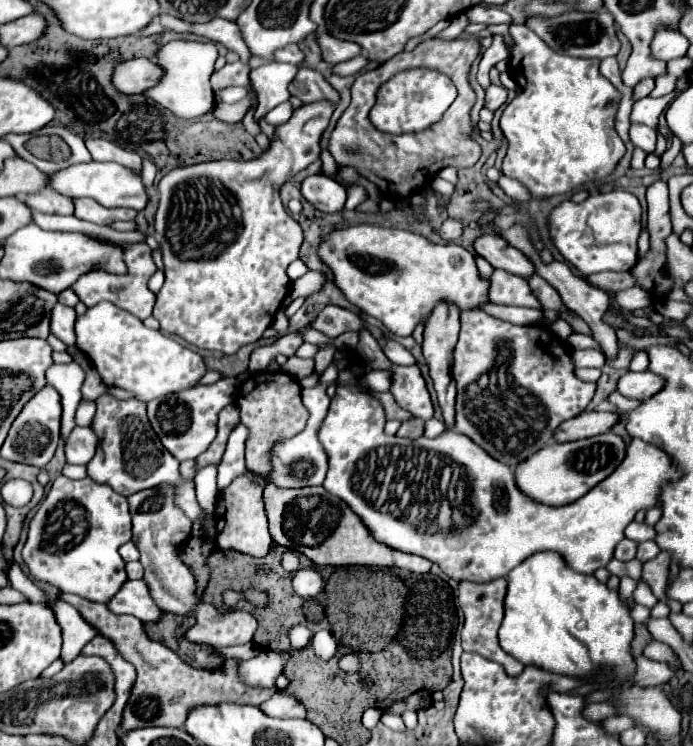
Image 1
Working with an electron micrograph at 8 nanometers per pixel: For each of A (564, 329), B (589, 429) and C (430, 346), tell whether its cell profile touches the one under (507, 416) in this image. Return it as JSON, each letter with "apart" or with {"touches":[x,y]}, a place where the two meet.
{"A":{"touches":[555,333]},"B":{"touches":[566,420]},"C":{"touches":[452,370]}}

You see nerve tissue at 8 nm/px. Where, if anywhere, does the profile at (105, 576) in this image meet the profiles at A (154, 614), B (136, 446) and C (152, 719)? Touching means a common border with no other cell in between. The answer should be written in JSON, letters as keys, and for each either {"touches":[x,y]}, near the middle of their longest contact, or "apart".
{"A":{"touches":[117,591]},"B":{"touches":[108,485]},"C":{"touches":[84,597]}}

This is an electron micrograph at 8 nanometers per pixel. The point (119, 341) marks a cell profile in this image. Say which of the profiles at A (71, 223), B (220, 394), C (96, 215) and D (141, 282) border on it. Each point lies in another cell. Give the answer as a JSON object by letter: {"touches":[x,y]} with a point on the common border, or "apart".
{"A":"apart","B":{"touches":[172,392]},"C":"apart","D":{"touches":[119,308]}}

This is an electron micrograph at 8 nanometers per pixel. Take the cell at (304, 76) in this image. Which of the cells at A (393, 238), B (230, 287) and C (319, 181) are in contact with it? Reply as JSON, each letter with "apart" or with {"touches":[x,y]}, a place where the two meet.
{"A":"apart","B":{"touches":[320,100]},"C":"apart"}

